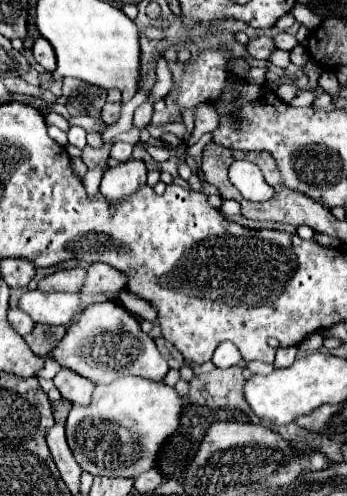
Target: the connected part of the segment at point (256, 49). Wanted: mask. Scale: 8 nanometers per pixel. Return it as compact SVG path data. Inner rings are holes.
M268 35L250 39L250 43L248 43L246 47L248 47L248 53L250 53L254 59L264 59L264 61L268 61L270 55L272 55L272 51L276 49L276 45L272 43L272 37L268 37Z

